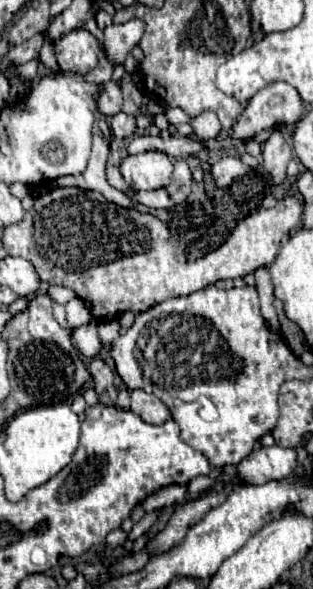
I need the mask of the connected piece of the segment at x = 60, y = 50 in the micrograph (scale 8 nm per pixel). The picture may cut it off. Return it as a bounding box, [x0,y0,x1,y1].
[53,28,103,74]

